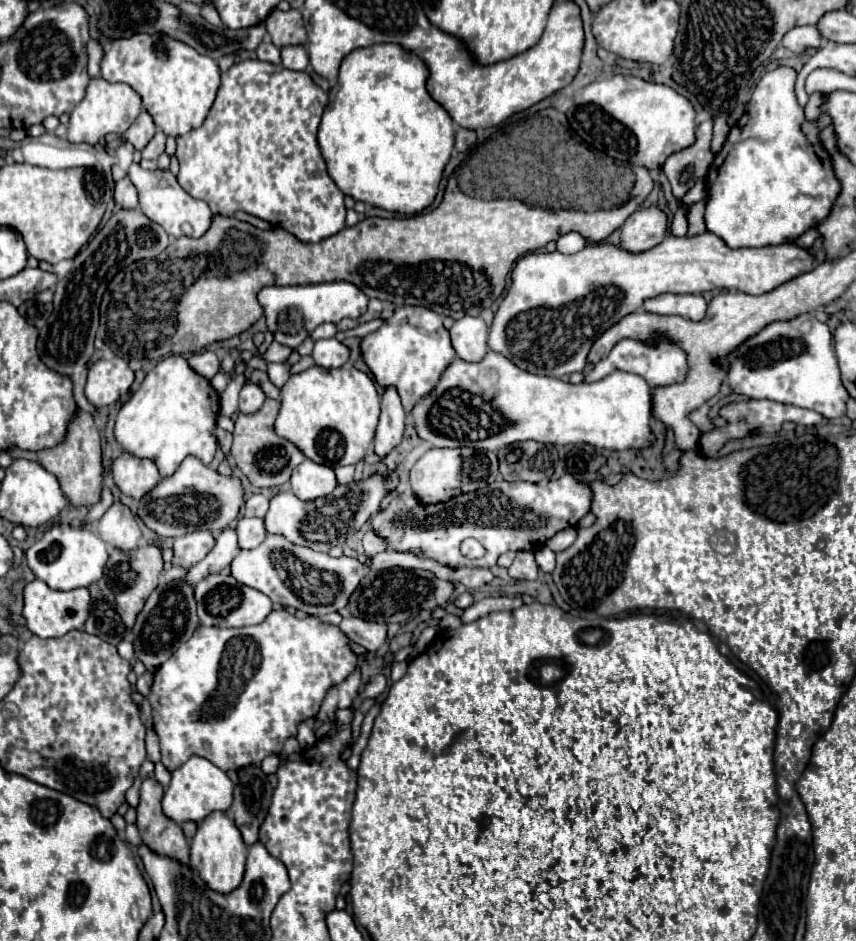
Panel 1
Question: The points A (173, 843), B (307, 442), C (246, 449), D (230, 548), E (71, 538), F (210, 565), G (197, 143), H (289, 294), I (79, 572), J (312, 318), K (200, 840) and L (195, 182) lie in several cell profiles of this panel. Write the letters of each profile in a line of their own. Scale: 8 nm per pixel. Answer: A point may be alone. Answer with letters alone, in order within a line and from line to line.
A
B
C
D F
E I
G L
H J
K

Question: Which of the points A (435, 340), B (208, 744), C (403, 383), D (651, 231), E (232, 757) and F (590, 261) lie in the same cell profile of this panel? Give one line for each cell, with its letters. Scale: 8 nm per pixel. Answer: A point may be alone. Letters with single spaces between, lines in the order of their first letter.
A C
B E
D
F

